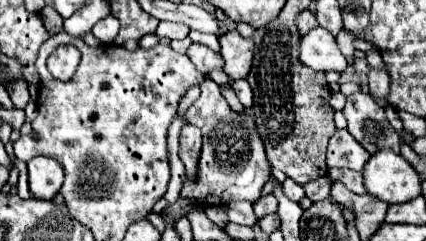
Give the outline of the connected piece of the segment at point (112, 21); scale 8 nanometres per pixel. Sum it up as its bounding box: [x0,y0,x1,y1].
[92,17,118,43]

